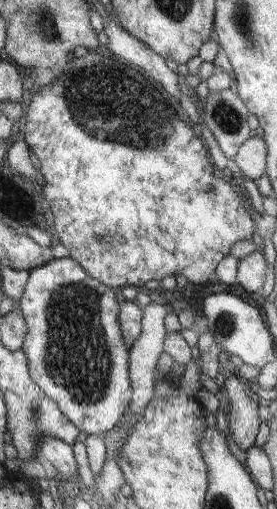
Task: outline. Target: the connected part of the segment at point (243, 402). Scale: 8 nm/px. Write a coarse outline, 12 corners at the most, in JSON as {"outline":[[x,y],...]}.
{"outline":[[233,371],[223,381],[229,398],[228,438],[243,455],[255,443],[257,404]]}

